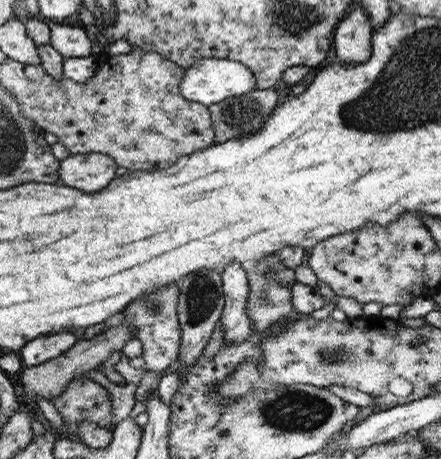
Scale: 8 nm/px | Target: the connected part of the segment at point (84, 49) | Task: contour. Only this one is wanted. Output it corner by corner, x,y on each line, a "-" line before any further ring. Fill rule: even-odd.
53,24
50,29
50,45
65,57
88,57
92,53
92,41
86,35
86,29

